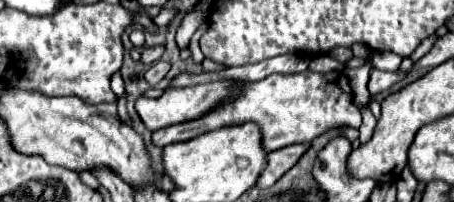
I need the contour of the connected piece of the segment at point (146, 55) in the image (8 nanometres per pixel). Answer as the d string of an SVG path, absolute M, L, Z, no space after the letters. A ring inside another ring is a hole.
M155 45L155 47L145 48L141 53L141 61L143 63L155 63L165 51L165 45Z

